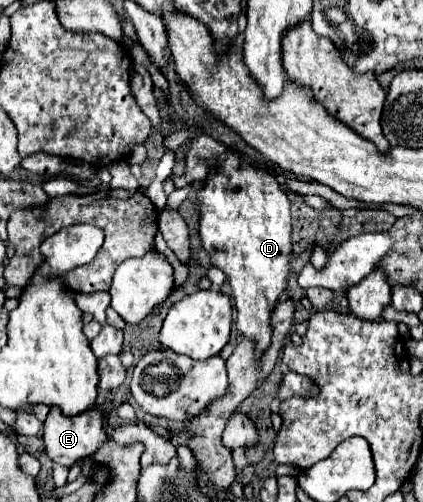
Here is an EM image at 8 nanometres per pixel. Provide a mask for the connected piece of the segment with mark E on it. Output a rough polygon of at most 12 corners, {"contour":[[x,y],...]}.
{"contour":[[50,409],[46,455],[72,467],[108,441],[98,409],[64,417]]}

